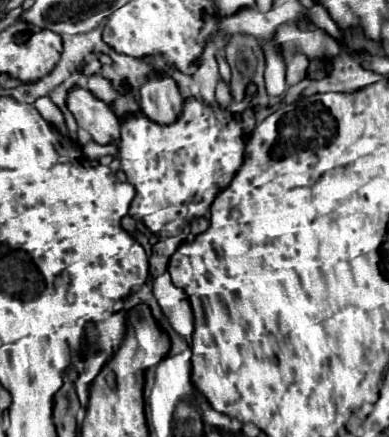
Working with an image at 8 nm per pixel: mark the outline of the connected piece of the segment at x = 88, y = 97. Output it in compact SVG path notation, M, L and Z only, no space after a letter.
M73 85L67 93L67 107L73 113L79 129L89 131L97 143L119 143L119 117L87 87Z

